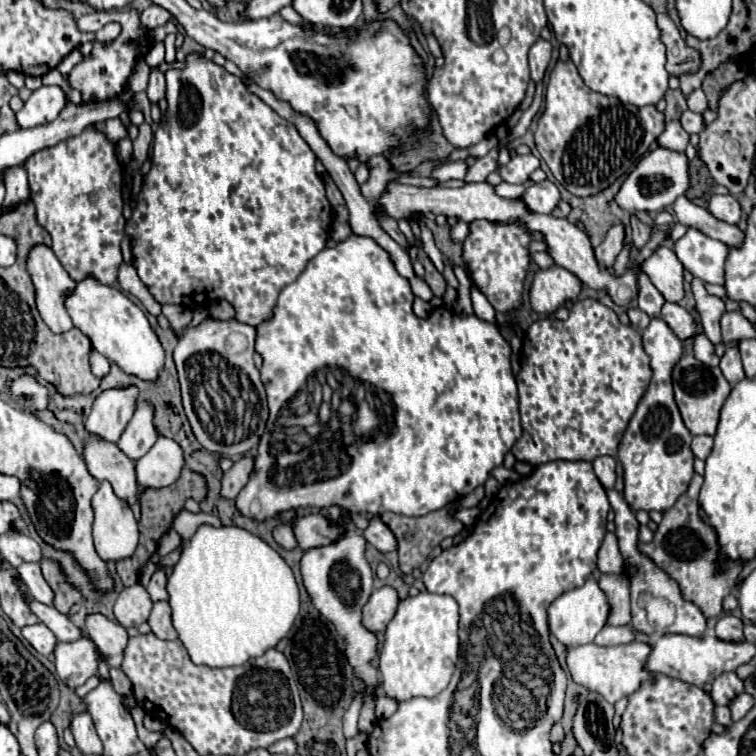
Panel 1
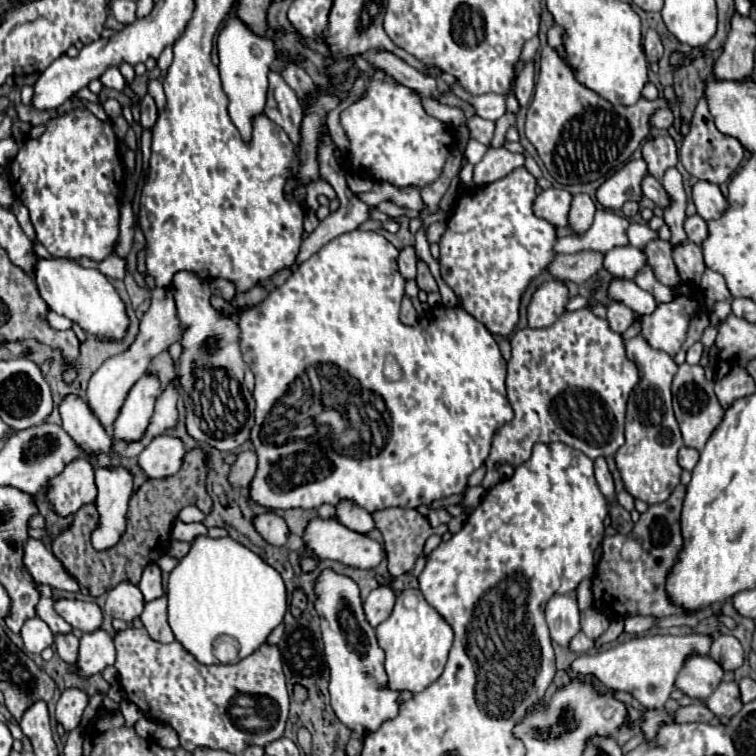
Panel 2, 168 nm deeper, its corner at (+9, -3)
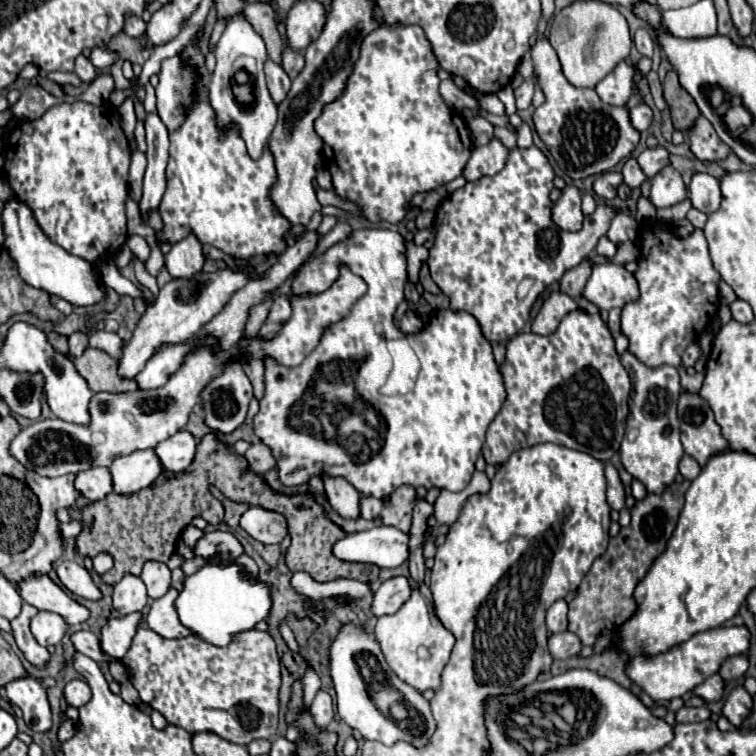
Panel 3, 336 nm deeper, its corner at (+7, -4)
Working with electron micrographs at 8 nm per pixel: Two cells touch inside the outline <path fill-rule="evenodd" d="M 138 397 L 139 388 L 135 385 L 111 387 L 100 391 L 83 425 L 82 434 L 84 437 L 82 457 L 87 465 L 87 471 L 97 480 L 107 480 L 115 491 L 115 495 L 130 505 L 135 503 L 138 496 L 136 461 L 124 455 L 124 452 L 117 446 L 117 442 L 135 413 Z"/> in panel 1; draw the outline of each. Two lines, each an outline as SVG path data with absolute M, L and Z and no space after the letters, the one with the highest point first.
M135 385L100 391L83 425L84 432L117 443L135 413L138 397L139 388Z
M83 432L83 461L97 480L107 480L115 495L133 505L138 496L136 461L124 455L117 443Z

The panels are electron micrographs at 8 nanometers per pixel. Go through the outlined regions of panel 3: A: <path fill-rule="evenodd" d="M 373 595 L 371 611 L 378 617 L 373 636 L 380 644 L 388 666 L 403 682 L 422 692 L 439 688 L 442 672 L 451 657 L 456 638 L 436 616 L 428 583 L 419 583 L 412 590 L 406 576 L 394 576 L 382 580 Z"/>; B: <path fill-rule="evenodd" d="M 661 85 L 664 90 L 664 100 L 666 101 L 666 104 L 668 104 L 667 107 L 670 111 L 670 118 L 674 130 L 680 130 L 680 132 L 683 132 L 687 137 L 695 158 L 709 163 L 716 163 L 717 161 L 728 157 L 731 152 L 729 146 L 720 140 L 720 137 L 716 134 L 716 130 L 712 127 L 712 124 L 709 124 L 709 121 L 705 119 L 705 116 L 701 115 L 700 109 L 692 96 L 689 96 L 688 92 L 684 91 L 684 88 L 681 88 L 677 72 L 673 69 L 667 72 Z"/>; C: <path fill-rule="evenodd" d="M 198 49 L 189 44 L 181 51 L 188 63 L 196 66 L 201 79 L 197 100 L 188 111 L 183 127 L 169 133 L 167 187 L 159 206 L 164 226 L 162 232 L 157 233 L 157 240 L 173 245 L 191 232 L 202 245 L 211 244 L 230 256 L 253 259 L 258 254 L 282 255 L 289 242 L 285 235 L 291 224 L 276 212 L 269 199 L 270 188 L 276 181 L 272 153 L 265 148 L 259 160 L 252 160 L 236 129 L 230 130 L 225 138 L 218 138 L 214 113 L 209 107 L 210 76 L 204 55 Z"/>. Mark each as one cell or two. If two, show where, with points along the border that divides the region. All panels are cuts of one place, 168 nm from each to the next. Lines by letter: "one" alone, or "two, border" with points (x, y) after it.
A: two, border (412, 590), (409, 598), (393, 613), (387, 613), (378, 617)
B: two, border (701, 115), (687, 132), (687, 137)
C: one

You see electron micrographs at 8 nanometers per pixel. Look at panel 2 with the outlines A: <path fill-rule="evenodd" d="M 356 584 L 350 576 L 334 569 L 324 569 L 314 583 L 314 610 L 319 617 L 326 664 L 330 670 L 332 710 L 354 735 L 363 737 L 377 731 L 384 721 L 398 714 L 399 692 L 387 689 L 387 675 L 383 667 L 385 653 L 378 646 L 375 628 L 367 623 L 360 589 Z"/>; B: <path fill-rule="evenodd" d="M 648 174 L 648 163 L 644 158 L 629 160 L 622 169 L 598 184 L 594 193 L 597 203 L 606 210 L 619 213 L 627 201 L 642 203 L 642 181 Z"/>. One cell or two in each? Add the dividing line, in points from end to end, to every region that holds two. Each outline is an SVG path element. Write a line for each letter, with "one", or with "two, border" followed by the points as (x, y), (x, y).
A: one
B: one

